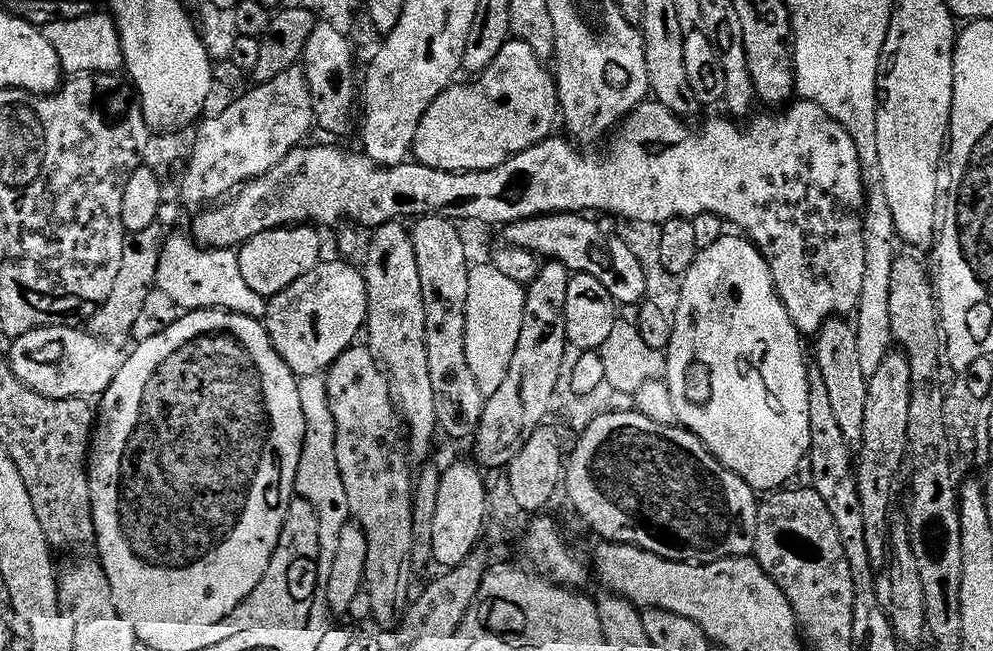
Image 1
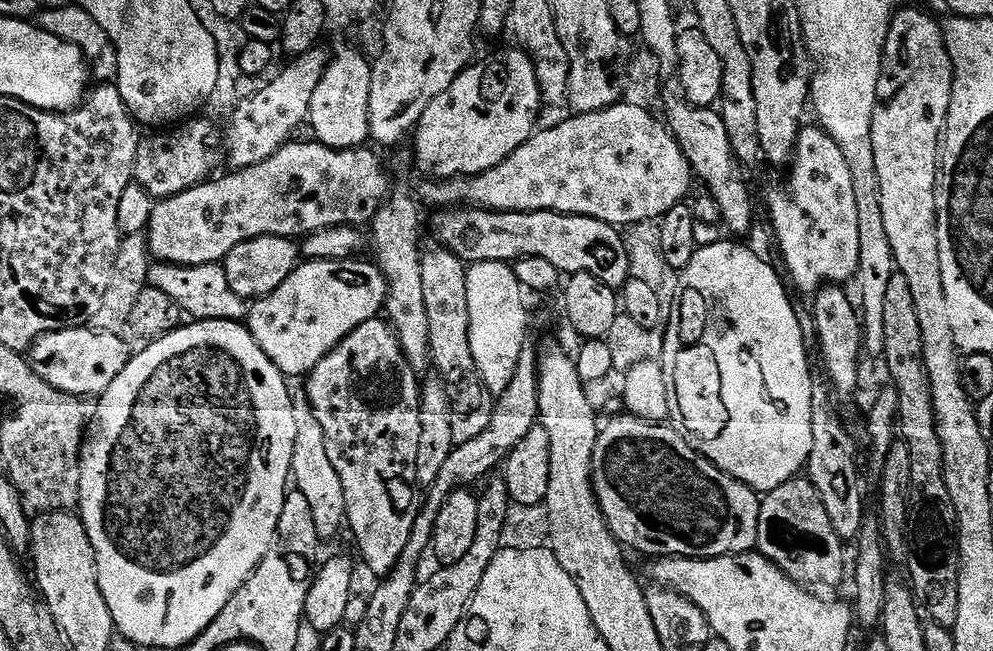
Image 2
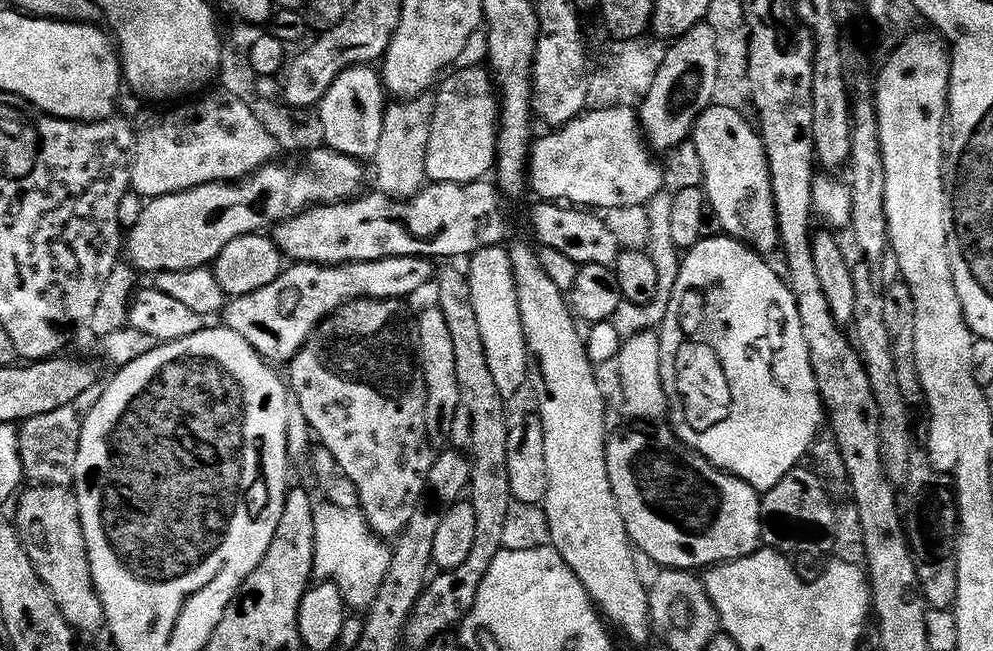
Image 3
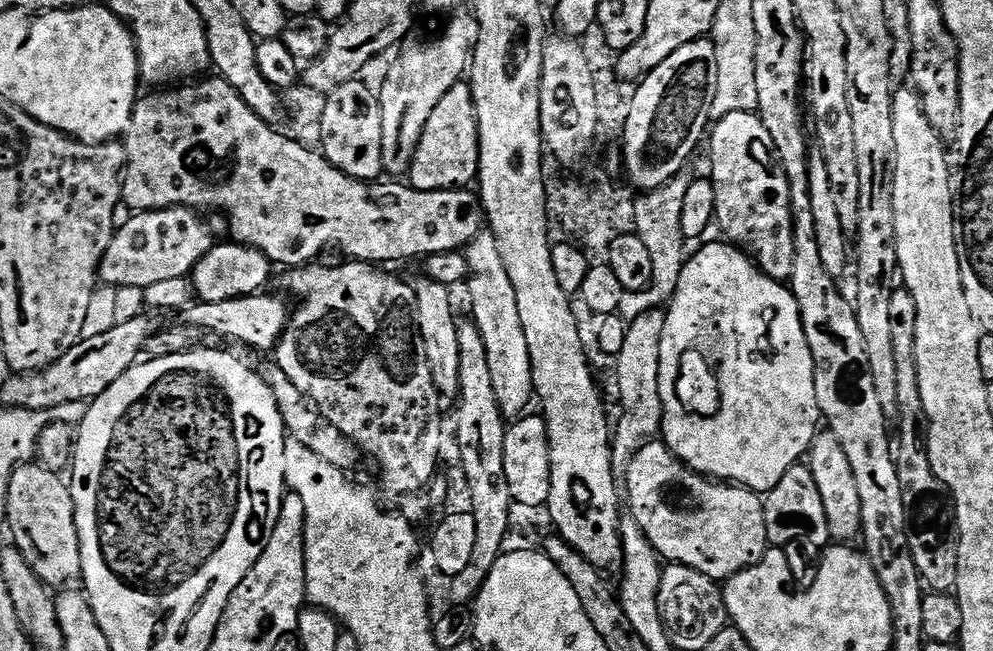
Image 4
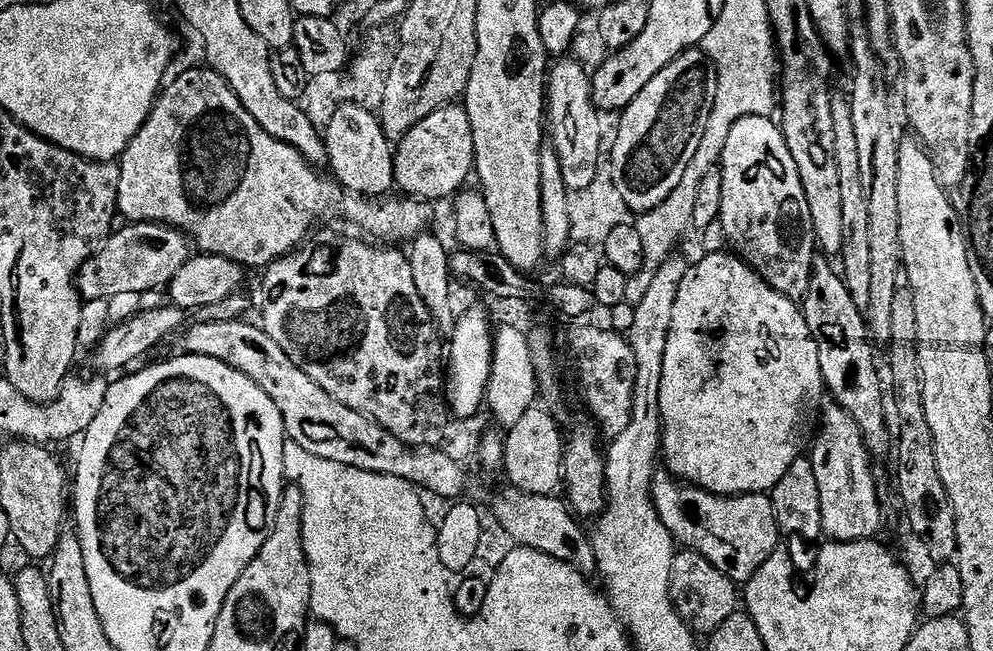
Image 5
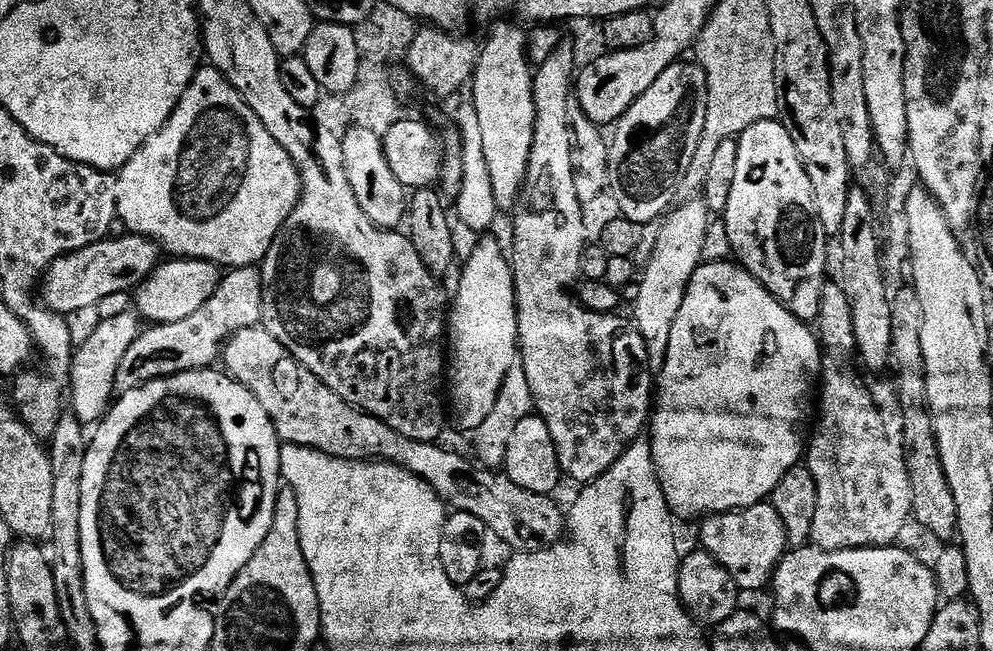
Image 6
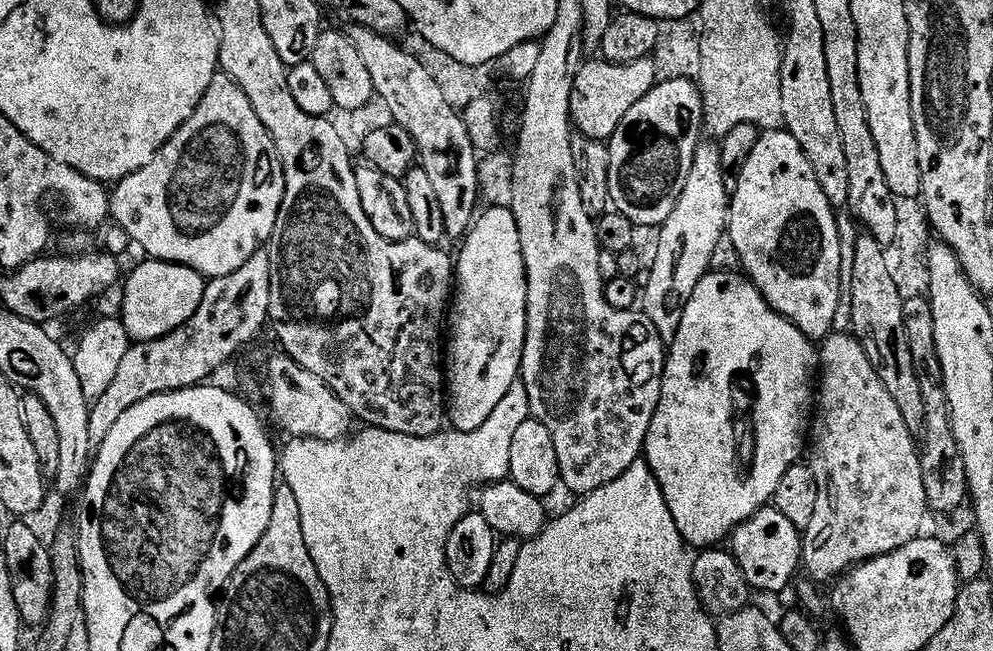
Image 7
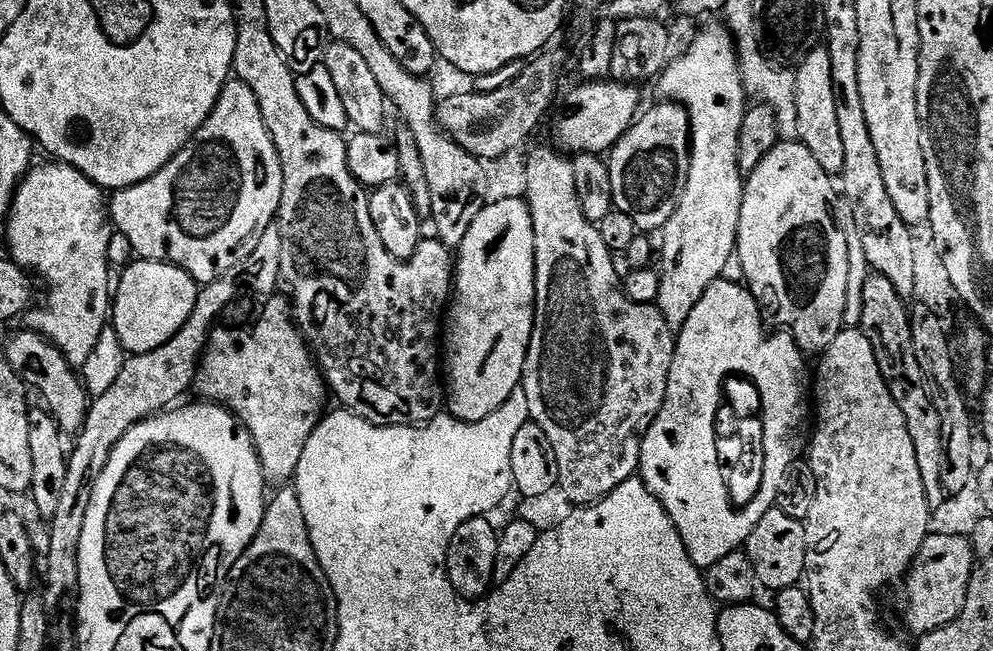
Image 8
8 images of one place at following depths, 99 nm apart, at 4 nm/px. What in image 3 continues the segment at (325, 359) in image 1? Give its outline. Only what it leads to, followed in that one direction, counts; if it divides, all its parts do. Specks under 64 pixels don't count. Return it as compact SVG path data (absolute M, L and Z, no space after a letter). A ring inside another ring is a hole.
M391 256L385 260L367 260L365 264L345 264L343 266L325 266L322 264L293 263L292 268L285 267L280 276L270 282L270 286L262 286L262 290L254 290L245 296L237 296L225 303L222 313L223 327L234 330L234 334L242 334L250 346L265 360L273 365L287 365L302 350L302 346L319 328L323 320L333 316L343 304L350 300L404 300L415 292L433 283L438 268L426 256Z

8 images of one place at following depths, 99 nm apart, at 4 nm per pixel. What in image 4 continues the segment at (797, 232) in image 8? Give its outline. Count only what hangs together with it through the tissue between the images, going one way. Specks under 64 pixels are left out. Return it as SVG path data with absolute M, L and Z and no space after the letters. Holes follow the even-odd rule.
M735 112L719 117L711 127L710 179L716 195L715 220L721 224L725 239L745 246L756 266L772 280L789 281L793 274L793 218L789 179L773 150L773 139L756 112ZM752 196L760 204L747 208L740 199Z

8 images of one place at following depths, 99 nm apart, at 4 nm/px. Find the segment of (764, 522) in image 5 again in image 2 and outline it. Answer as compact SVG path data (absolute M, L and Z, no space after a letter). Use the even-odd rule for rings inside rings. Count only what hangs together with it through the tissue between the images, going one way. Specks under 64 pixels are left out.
M623 414L599 425L592 455L592 491L608 528L625 549L637 548L647 558L687 556L709 560L712 556L740 556L756 548L760 500L757 493L721 472L707 455L695 452L664 422Z

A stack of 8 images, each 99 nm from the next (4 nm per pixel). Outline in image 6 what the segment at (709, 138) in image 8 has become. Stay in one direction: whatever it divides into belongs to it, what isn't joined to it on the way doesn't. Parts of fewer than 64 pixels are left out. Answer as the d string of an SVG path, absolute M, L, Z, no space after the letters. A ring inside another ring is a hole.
M688 198L677 203L663 217L656 233L652 256L643 265L644 278L639 281L641 289L634 303L634 325L645 340L648 365L652 370L659 370L664 365L666 350L670 350L670 330L674 330L674 318L678 318L678 310L682 310L682 298L686 294L688 283L705 259L704 243L708 240L708 219L710 213L703 199Z

